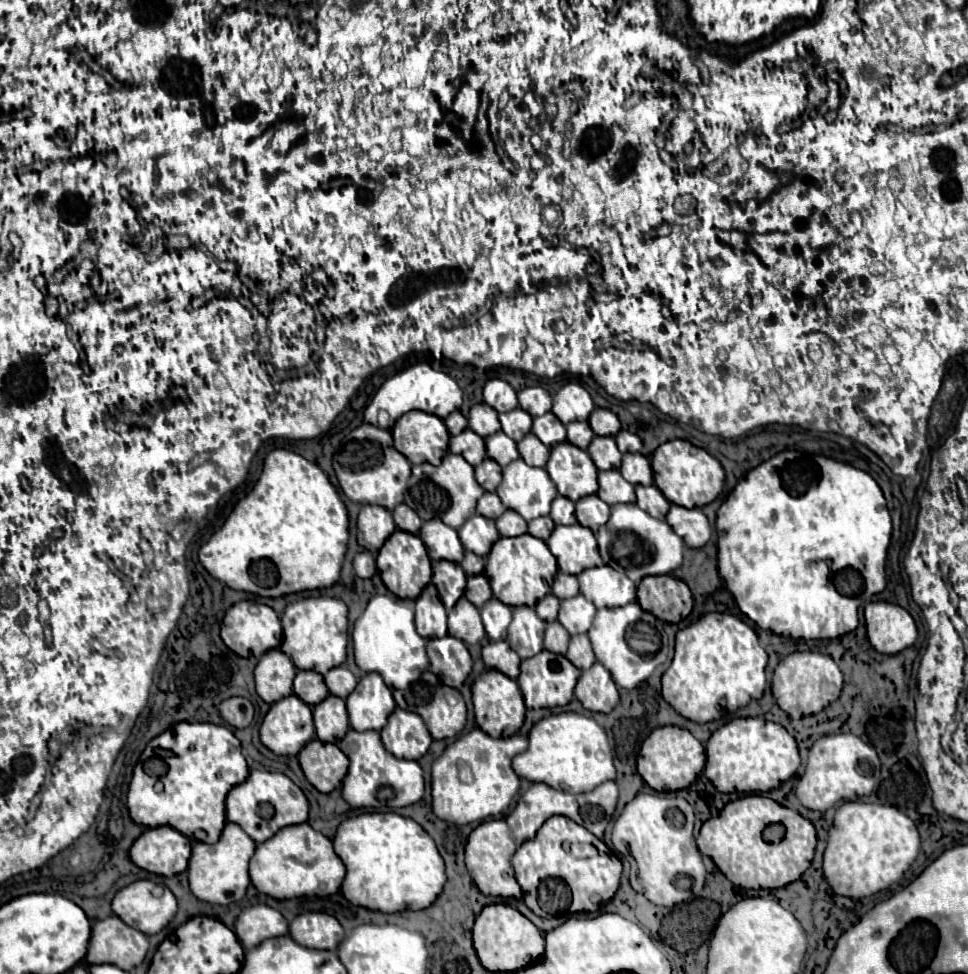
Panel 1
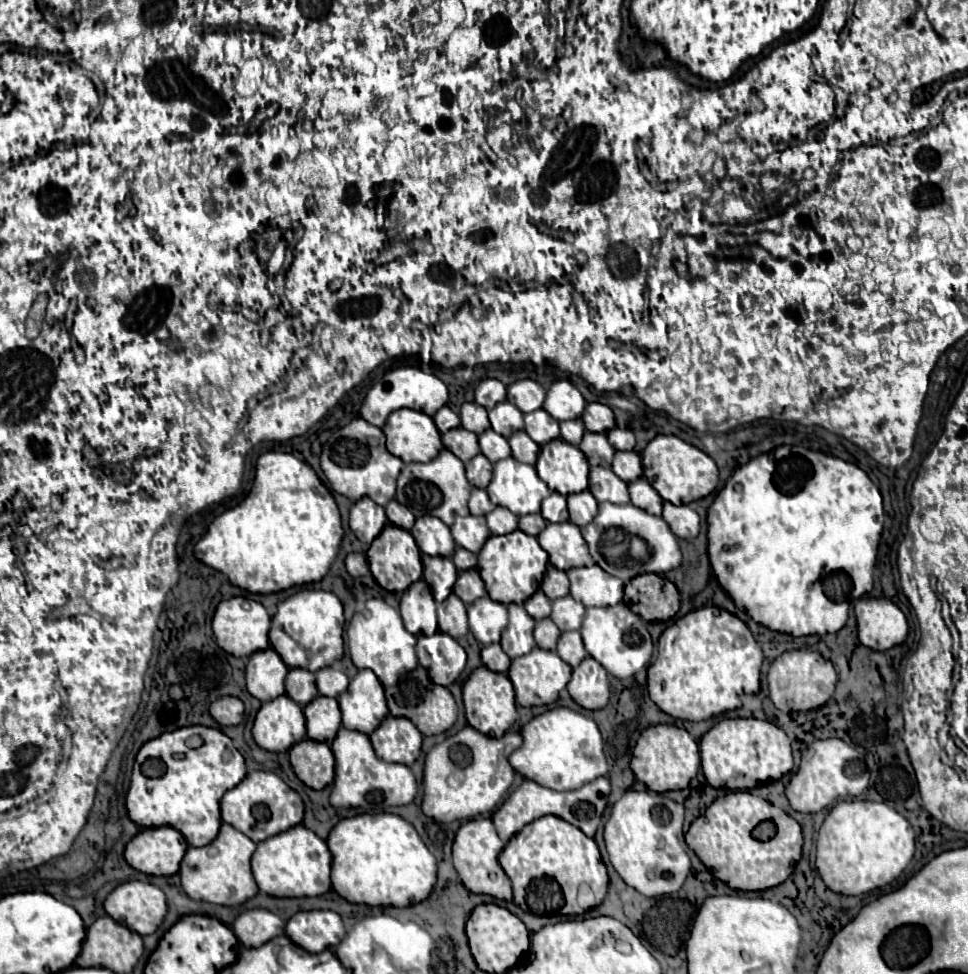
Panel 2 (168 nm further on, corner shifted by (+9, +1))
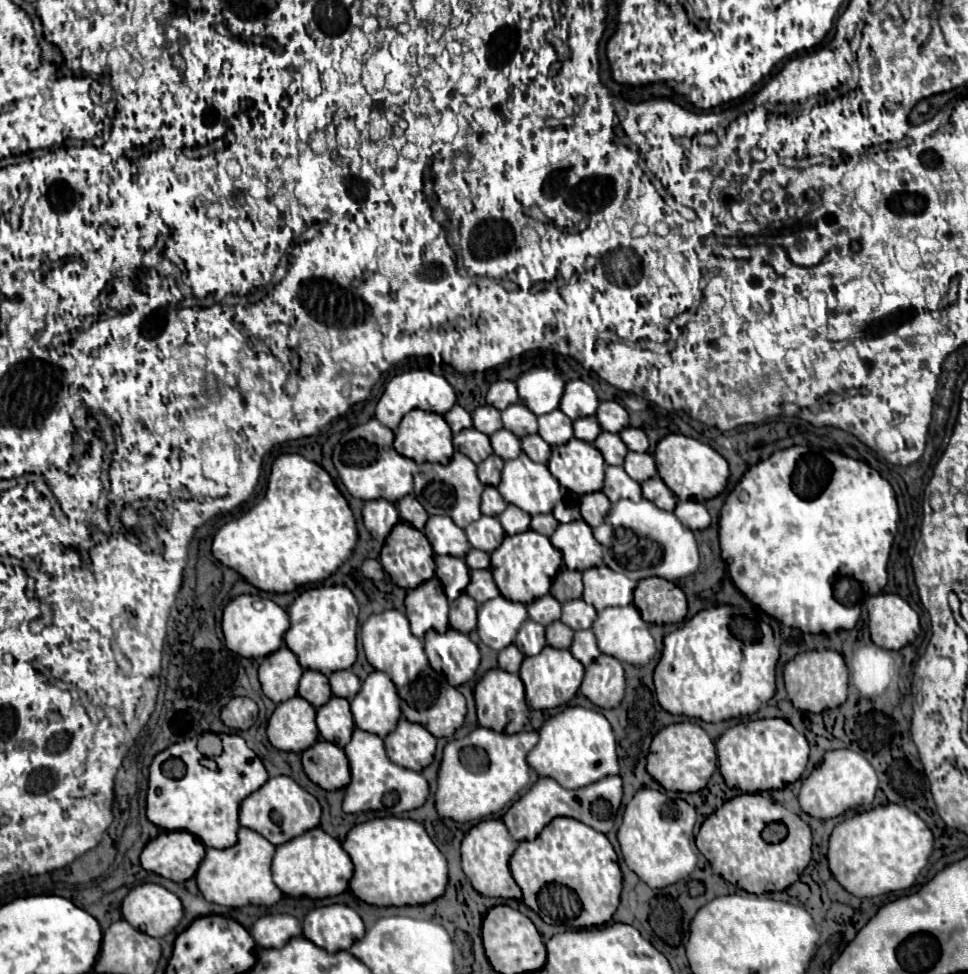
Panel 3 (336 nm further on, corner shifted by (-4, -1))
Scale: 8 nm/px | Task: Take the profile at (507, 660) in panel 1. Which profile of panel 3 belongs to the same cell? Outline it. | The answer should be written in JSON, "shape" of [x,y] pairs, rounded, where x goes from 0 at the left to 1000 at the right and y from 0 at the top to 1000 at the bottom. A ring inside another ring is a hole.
{"shape":[[[525,662],[523,666],[519,666],[514,670],[514,685],[525,691],[535,691],[539,677],[541,677],[541,672],[533,666],[533,662]]]}

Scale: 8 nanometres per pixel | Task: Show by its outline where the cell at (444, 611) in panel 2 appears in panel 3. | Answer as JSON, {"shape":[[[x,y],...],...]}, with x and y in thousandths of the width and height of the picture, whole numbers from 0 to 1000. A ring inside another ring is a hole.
{"shape":[[[477,609],[471,617],[465,619],[465,644],[475,650],[486,650],[488,646],[492,646],[494,640],[492,627],[494,627],[492,617]]]}

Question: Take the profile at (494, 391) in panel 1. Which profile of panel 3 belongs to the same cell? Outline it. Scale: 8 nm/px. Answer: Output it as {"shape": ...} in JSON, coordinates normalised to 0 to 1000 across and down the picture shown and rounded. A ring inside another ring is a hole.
{"shape":[[[512,391],[506,395],[504,406],[502,406],[504,416],[521,422],[525,416],[531,416],[533,412],[537,412],[533,395],[529,391]]]}

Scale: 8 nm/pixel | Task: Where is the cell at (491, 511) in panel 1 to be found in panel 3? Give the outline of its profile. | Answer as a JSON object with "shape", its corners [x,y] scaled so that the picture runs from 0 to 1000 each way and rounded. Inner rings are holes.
{"shape":[[[502,500],[500,506],[498,506],[498,527],[500,529],[506,529],[506,531],[514,531],[521,523],[523,523],[523,514],[519,512],[519,508],[514,506],[512,500]]]}

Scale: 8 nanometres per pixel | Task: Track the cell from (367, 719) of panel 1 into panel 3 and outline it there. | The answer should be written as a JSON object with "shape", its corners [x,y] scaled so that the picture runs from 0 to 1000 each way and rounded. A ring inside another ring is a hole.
{"shape":[[[384,689],[378,695],[362,724],[368,746],[390,757],[399,757],[413,738],[413,716],[403,695],[395,689]]]}

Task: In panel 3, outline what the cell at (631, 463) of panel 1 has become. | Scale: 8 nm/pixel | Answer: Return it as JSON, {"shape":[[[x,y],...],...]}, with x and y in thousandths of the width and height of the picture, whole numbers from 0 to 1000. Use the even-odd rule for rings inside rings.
{"shape":[[[649,463],[647,467],[647,475],[645,475],[647,486],[659,494],[665,496],[667,492],[678,488],[678,473],[671,465],[657,465],[657,463]]]}

